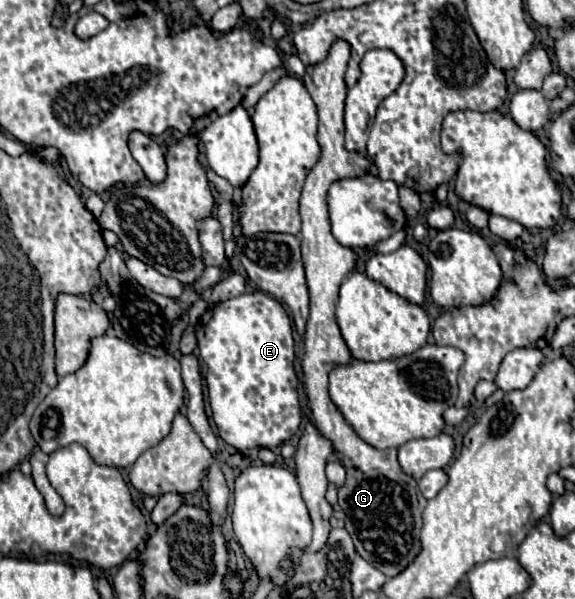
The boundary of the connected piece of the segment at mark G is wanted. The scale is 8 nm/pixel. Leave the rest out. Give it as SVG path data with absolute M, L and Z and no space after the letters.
M335 39L327 51L327 57L317 63L309 65L303 83L317 105L319 115L319 131L317 141L321 147L319 161L309 171L305 185L303 185L303 203L299 199L299 215L301 215L301 253L303 265L307 275L307 287L311 297L311 315L307 319L305 331L305 345L303 345L303 373L305 373L305 393L311 405L311 415L315 417L315 425L319 431L333 441L335 451L343 455L343 465L347 469L345 487L339 489L339 505L345 513L345 529L349 531L355 549L361 553L363 559L371 561L381 573L387 577L395 577L401 573L419 553L419 531L421 531L421 513L427 505L425 497L419 493L417 481L403 473L397 461L397 449L375 449L367 445L357 433L343 421L343 415L335 409L333 401L327 393L327 375L335 365L351 361L351 353L341 337L341 331L335 321L335 303L339 297L341 281L353 271L357 263L357 255L339 245L331 235L331 225L327 217L327 189L331 181L343 177L361 177L369 171L367 157L353 157L343 147L343 107L345 107L345 69L351 55L351 47L343 39Z

